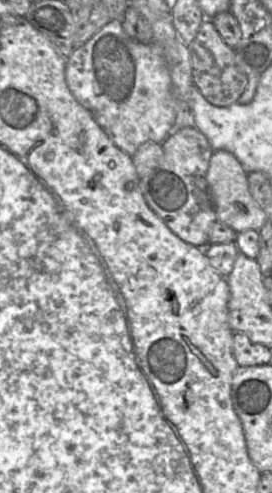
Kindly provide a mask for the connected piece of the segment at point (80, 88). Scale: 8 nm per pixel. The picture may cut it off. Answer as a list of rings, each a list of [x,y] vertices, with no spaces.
[[[122,19],[110,20],[84,44],[77,46],[65,62],[65,79],[74,98],[90,112],[109,139],[130,156],[147,141],[162,143],[171,133],[176,117],[172,81],[162,48],[155,42],[140,43],[123,30]]]

